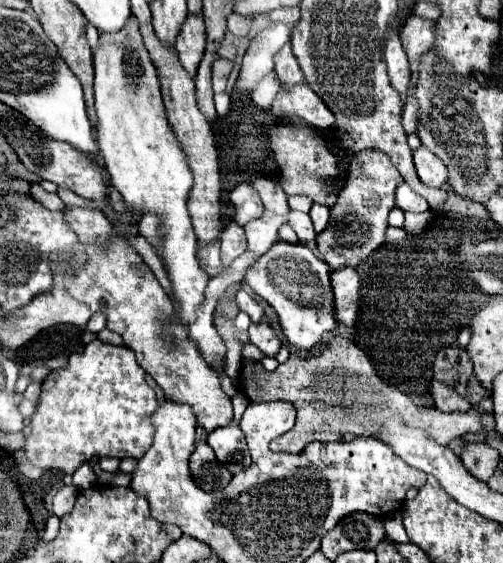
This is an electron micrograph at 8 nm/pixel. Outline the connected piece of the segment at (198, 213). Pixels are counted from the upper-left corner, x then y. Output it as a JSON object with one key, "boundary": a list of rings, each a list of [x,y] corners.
{"boundary":[[[139,24],[139,26],[141,26],[145,46],[147,46],[147,50],[151,54],[151,60],[155,62],[155,68],[157,68],[157,74],[159,74],[169,124],[173,126],[173,132],[177,134],[179,146],[185,152],[185,158],[189,162],[189,170],[193,170],[193,190],[189,192],[187,210],[189,210],[189,216],[191,216],[191,222],[193,222],[193,228],[195,228],[195,236],[199,240],[197,244],[207,246],[209,242],[215,242],[219,238],[221,230],[223,230],[221,214],[219,214],[221,180],[219,180],[219,162],[217,162],[213,132],[211,132],[209,122],[205,120],[205,116],[197,108],[195,80],[183,70],[183,66],[181,66],[181,62],[177,58],[177,52],[165,48],[155,38],[155,32],[153,32],[151,24]]]}

